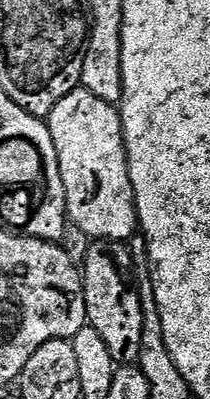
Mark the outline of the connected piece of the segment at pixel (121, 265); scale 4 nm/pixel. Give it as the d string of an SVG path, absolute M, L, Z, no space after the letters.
M124 241L93 242L82 263L87 326L98 329L102 341L106 341L106 349L110 349L110 357L118 365L139 364L144 340L138 266L132 260L132 251L128 246Z

